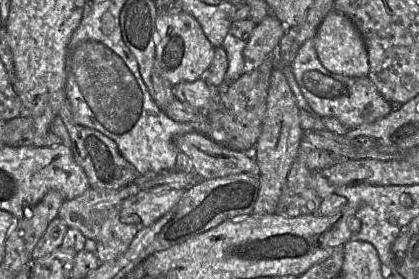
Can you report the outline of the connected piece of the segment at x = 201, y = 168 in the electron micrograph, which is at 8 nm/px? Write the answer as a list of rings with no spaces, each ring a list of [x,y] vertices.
[[[194,130],[173,139],[179,151],[191,160],[194,172],[200,179],[222,178],[235,174],[259,175],[253,157],[242,151],[232,150]]]

